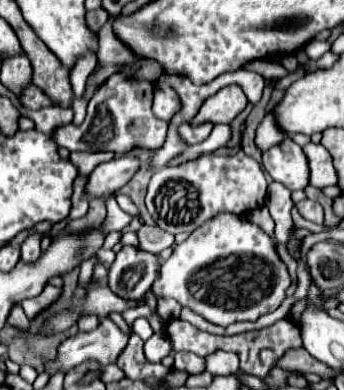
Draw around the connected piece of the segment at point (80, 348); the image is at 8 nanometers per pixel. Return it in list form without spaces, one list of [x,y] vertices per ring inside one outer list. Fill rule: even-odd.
[[[108,317],[100,321],[100,325],[90,333],[78,333],[70,339],[66,339],[58,347],[58,359],[54,363],[48,363],[48,373],[56,373],[62,369],[68,373],[72,367],[80,365],[86,359],[96,359],[100,365],[110,365],[118,361],[118,355],[128,345],[128,333],[120,331],[116,323],[112,323]]]

